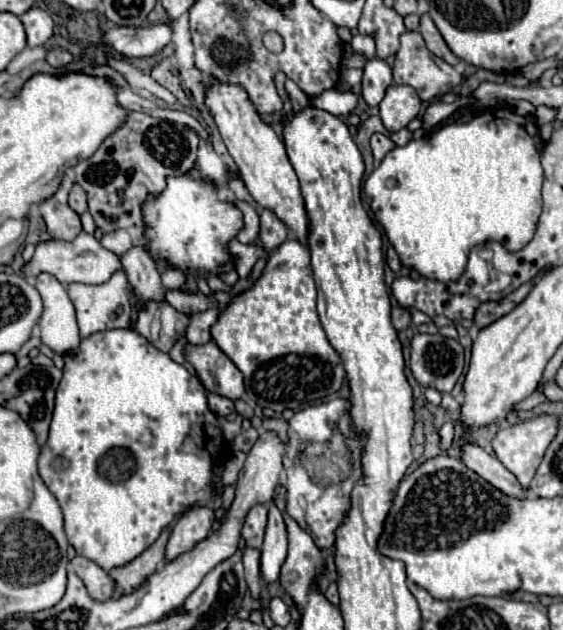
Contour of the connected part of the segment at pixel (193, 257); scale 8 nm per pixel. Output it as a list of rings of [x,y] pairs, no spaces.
[[[170,177],[166,191],[158,195],[158,199],[148,199],[142,211],[146,219],[146,237],[150,239],[148,249],[158,253],[158,267],[162,267],[166,259],[174,269],[192,269],[192,273],[208,275],[218,273],[220,263],[232,261],[226,245],[242,229],[242,213],[232,203],[220,201],[216,197],[216,187],[200,177]]]

